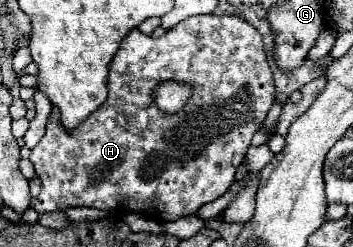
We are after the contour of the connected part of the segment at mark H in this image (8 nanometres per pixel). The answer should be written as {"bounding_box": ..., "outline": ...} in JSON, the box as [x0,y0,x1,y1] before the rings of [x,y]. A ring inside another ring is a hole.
{"bounding_box":[30,16,276,222],"outline":[[[190,16],[160,38],[132,30],[122,40],[110,64],[108,100],[102,108],[90,114],[74,132],[62,128],[58,112],[52,108],[46,134],[30,154],[36,176],[42,180],[42,190],[32,208],[38,214],[48,214],[80,206],[116,210],[120,204],[128,212],[158,212],[158,220],[162,222],[192,216],[200,206],[220,198],[230,188],[236,166],[240,166],[254,132],[264,122],[274,96],[276,90],[262,48],[262,36],[240,16]],[[166,80],[192,86],[190,100],[182,112],[172,116],[160,112],[154,104],[154,90]]]}

